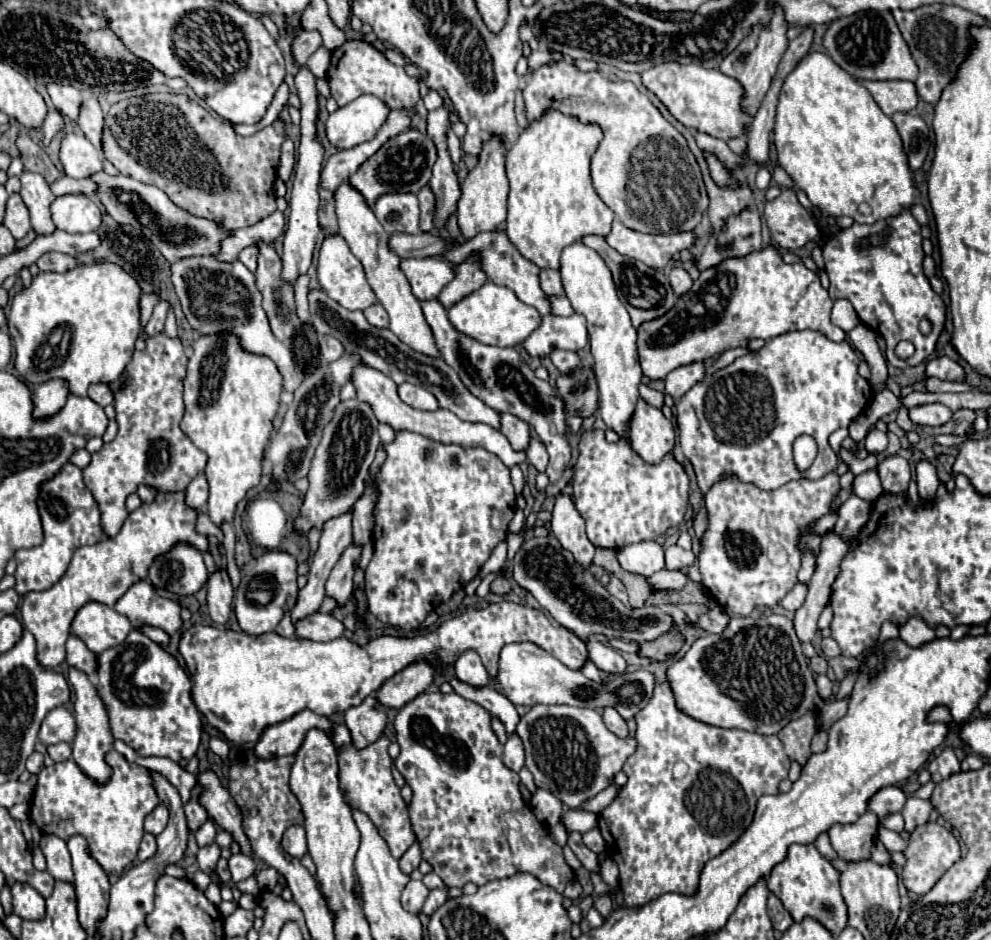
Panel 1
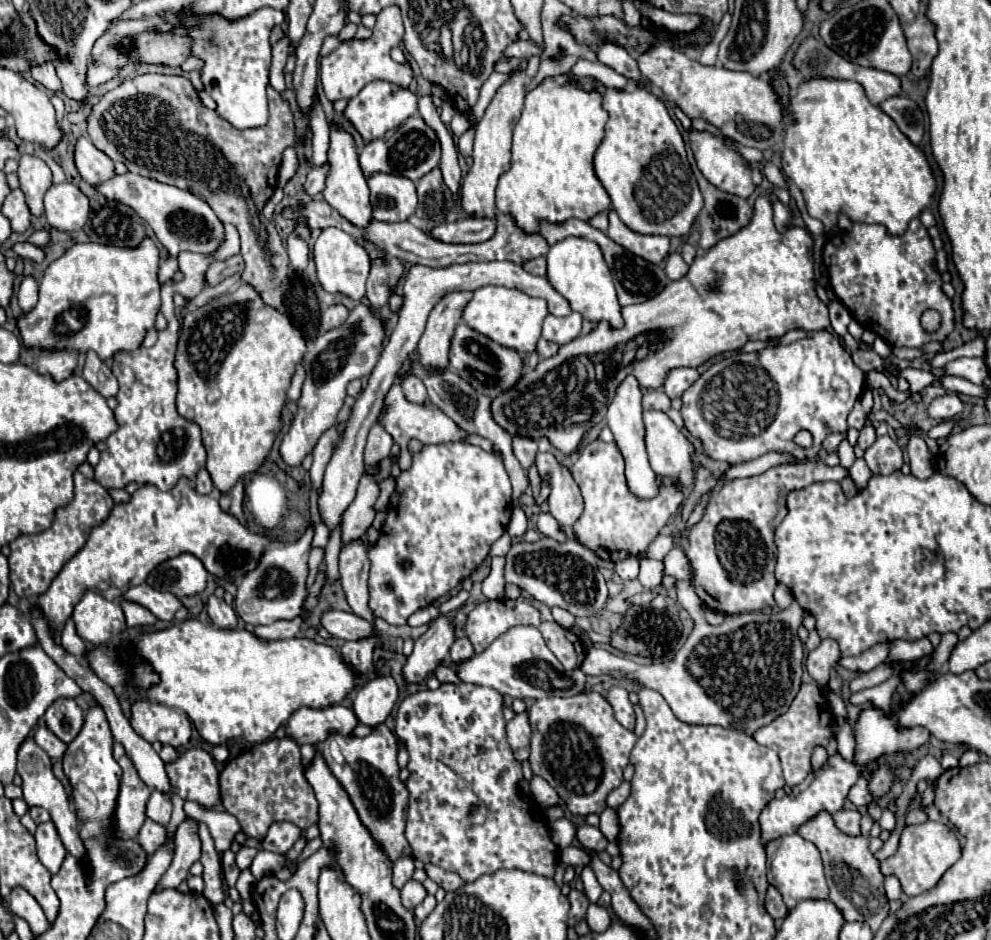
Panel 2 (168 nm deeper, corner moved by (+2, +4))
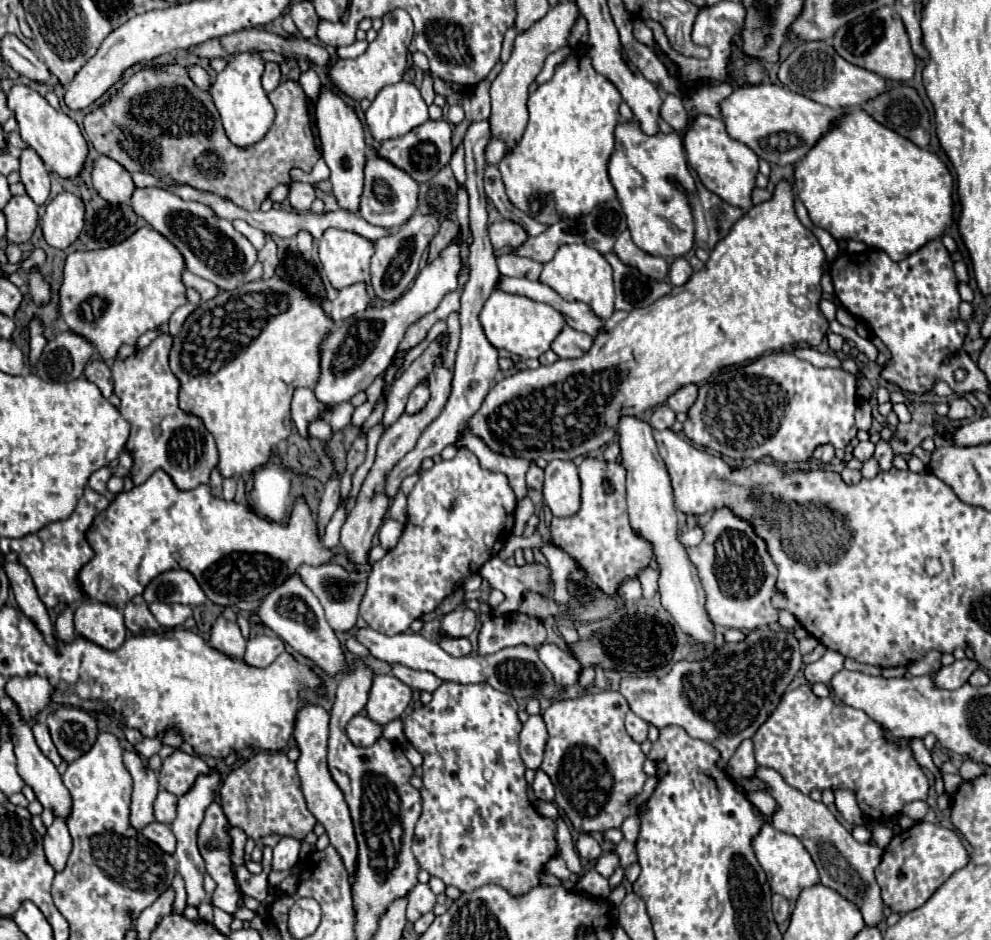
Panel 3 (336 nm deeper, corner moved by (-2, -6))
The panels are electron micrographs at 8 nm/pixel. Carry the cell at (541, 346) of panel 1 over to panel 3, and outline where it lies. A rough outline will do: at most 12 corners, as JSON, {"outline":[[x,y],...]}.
{"outline":[[566,325],[552,343],[560,359],[578,359],[592,347],[590,335]]}

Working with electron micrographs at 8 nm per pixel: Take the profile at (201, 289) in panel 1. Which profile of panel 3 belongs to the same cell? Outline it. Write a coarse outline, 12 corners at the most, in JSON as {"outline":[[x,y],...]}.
{"outline":[[298,387],[292,397],[292,421],[300,435],[328,411],[312,389]]}

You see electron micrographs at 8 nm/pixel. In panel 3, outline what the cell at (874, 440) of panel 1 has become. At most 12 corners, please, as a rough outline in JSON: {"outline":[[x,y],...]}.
{"outline":[[870,441],[856,443],[852,455],[868,461],[874,455]]}

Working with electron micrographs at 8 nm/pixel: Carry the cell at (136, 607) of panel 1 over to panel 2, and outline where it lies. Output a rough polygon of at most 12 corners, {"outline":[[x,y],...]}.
{"outline":[[148,583],[130,587],[122,599],[172,621],[182,603]]}

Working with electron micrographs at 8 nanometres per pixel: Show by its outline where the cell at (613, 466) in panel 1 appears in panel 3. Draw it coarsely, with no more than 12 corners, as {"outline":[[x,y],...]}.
{"outline":[[586,457],[582,505],[552,543],[614,597],[650,565],[624,467]]}

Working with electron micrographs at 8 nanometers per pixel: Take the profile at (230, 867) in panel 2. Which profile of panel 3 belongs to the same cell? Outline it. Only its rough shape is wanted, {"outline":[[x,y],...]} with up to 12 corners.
{"outline":[[244,865],[236,867],[236,879],[244,895],[264,901],[268,877],[252,875]]}

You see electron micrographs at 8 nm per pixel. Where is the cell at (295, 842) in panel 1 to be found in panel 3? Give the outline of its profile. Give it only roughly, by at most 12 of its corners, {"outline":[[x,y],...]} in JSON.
{"outline":[[282,837],[274,847],[272,869],[286,871],[298,863],[300,841]]}

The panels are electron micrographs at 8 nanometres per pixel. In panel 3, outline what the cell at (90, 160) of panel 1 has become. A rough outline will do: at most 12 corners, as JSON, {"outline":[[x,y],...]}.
{"outline":[[110,157],[94,163],[98,195],[128,203],[136,189],[132,175]]}

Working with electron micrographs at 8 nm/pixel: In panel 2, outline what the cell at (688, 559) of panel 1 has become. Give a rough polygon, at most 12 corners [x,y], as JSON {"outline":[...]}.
{"outline":[[640,561],[638,581],[656,589],[664,577],[664,563]]}

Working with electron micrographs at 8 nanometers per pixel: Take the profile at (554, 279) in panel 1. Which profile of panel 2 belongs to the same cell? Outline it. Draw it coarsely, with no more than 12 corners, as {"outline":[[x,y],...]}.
{"outline":[[536,257],[524,263],[530,275],[546,277],[546,259]]}

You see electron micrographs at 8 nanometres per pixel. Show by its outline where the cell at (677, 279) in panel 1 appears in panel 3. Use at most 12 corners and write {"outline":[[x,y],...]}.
{"outline":[[688,259],[670,265],[670,283],[684,285],[692,275]]}

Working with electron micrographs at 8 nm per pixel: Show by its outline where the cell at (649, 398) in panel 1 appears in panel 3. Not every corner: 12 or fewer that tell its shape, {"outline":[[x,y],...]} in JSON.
{"outline":[[668,405],[656,407],[650,425],[670,429],[676,421]]}

